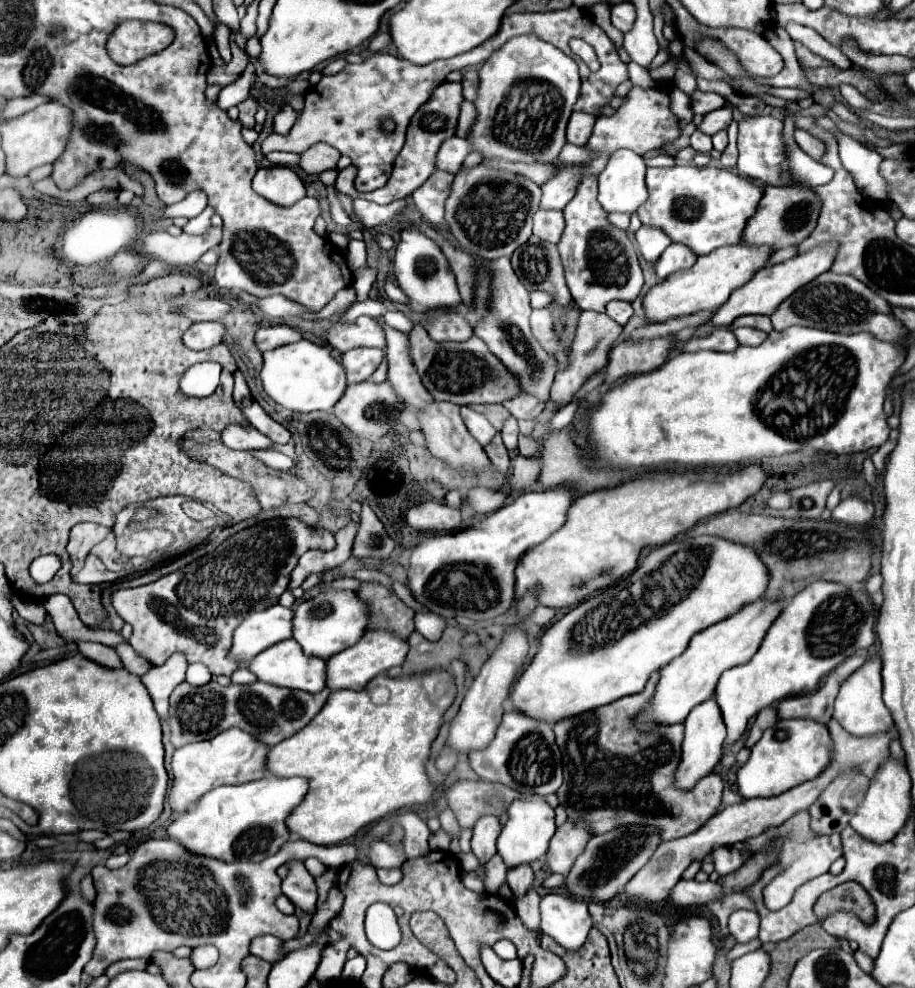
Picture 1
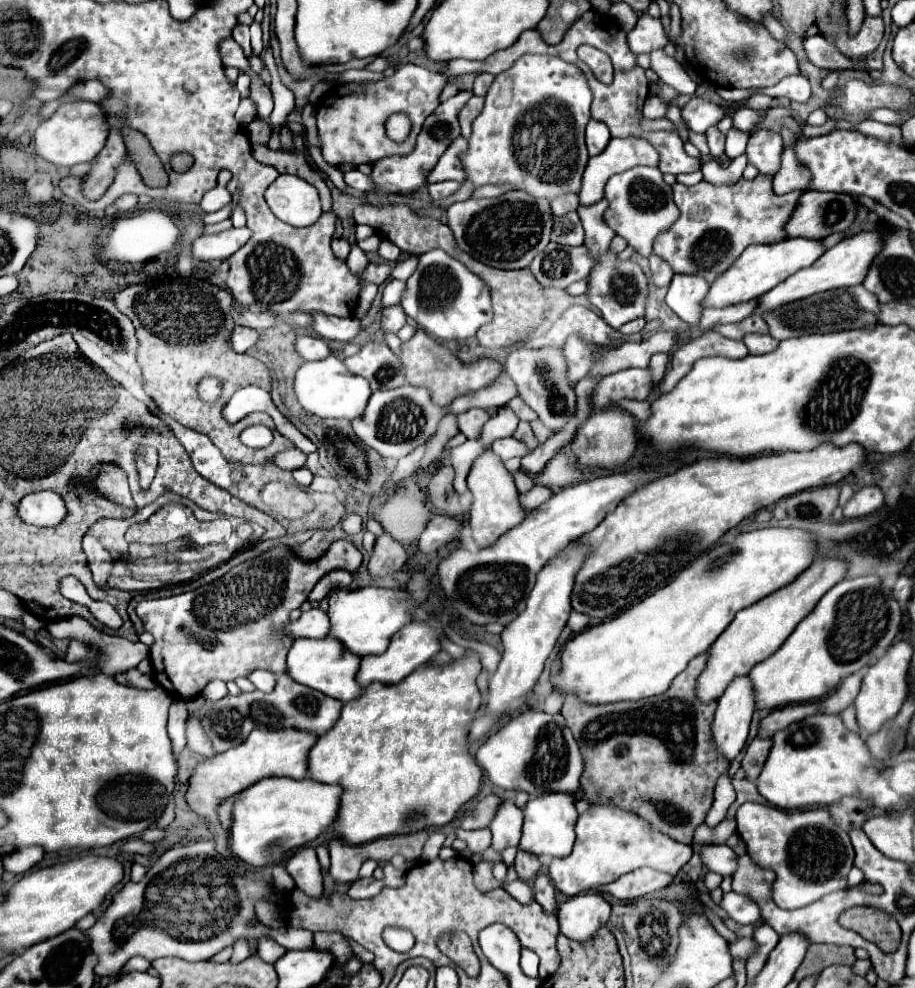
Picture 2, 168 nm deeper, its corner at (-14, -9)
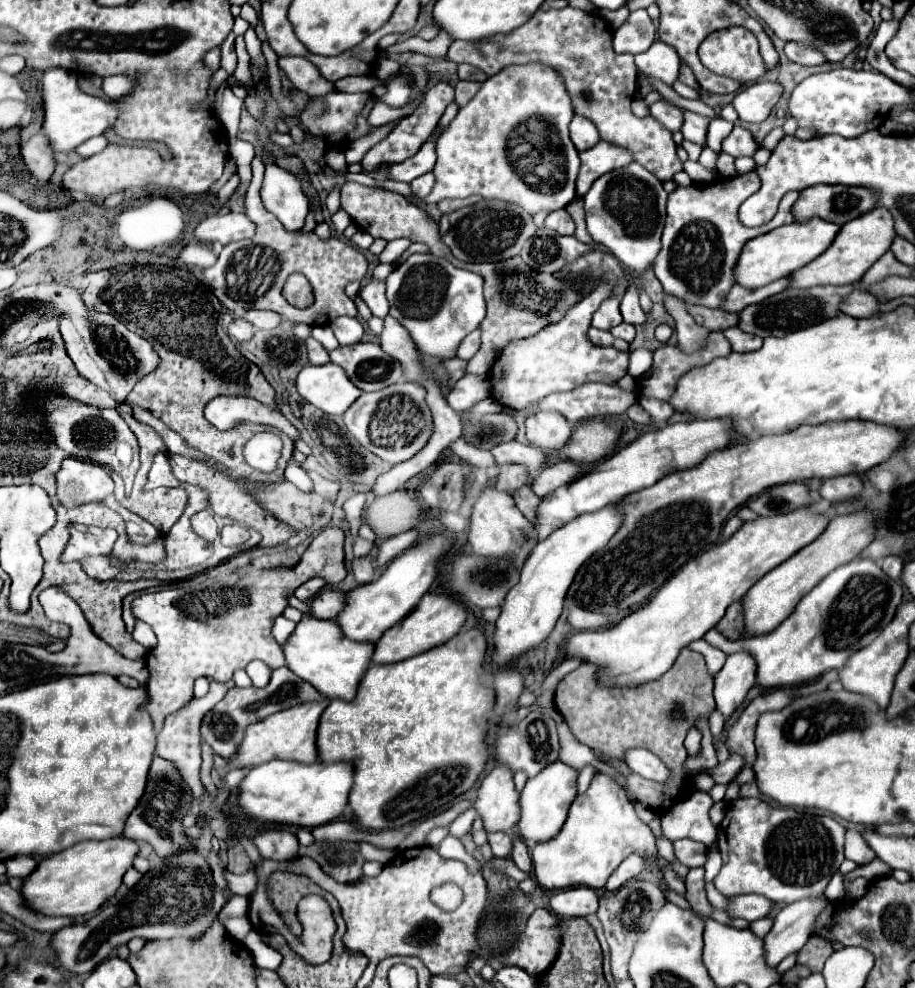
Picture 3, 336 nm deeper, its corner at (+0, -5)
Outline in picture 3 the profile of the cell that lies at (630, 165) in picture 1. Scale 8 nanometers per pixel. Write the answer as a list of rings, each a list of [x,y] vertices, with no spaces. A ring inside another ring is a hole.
[[[638,163],[614,169],[592,183],[584,195],[588,233],[596,243],[606,245],[628,269],[642,275],[660,251],[660,235],[666,219],[666,191],[650,171]]]

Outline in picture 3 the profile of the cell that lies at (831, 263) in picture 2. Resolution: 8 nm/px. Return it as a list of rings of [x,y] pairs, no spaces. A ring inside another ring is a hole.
[[[876,207],[862,217],[856,217],[842,225],[834,243],[812,263],[802,267],[798,273],[792,273],[790,287],[814,287],[814,285],[848,285],[860,281],[862,275],[890,249],[896,239],[894,219],[886,207]]]

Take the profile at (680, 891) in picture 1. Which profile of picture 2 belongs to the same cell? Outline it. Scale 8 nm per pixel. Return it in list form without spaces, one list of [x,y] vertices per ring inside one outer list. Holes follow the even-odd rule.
[[[734,891],[724,893],[720,907],[728,913],[730,919],[734,919],[736,923],[748,925],[748,923],[756,923],[760,919],[760,909],[756,907],[756,903],[752,899],[748,899],[746,895],[738,895]]]

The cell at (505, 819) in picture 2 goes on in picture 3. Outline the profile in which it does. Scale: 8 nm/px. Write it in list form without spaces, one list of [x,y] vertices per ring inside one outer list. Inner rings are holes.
[[[496,765],[482,779],[474,807],[482,817],[486,831],[510,831],[520,819],[518,801],[520,791],[514,787],[514,771]]]

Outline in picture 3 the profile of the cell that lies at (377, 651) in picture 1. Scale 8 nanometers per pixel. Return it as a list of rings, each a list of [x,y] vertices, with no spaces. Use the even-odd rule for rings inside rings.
[[[426,593],[422,601],[418,603],[418,607],[406,619],[402,619],[402,623],[396,623],[394,627],[390,627],[390,631],[386,631],[378,639],[372,661],[374,663],[398,663],[418,653],[424,653],[432,647],[438,647],[446,643],[448,639],[452,639],[454,633],[462,629],[464,621],[466,621],[466,607],[460,601],[446,597],[446,595],[438,595],[438,593]]]

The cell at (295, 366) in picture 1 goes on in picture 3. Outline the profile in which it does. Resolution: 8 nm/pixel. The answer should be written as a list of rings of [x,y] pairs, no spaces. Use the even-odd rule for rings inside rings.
[[[334,363],[304,367],[296,379],[296,385],[298,393],[308,403],[328,415],[344,415],[344,411],[362,395],[362,391],[350,383],[342,367]]]

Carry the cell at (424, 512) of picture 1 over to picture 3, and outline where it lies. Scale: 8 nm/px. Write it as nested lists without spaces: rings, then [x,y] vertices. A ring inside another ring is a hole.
[[[410,529],[410,531],[404,531],[400,535],[394,535],[386,541],[382,541],[380,549],[378,549],[378,555],[376,555],[376,567],[382,567],[386,563],[390,563],[392,559],[396,559],[402,551],[414,547],[418,541],[418,531],[416,529]]]

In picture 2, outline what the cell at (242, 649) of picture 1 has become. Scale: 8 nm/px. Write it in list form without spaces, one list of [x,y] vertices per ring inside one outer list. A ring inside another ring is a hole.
[[[312,607],[310,611],[302,613],[302,617],[298,621],[288,621],[282,631],[290,639],[298,639],[298,637],[320,639],[320,637],[326,637],[326,633],[328,633],[328,615],[322,609]]]

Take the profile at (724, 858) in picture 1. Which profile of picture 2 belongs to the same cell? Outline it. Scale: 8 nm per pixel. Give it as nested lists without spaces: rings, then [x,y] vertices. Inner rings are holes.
[[[704,845],[700,857],[710,871],[720,873],[722,877],[734,875],[738,869],[738,855],[728,845]]]

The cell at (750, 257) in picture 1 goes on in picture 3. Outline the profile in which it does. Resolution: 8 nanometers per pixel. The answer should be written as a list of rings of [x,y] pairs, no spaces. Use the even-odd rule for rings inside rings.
[[[812,217],[810,221],[804,221],[804,223],[794,221],[790,225],[776,227],[762,237],[754,237],[742,249],[742,255],[738,259],[738,267],[734,271],[736,281],[742,287],[758,289],[758,287],[764,287],[764,285],[780,279],[780,277],[788,277],[794,271],[798,271],[800,267],[814,261],[818,255],[822,255],[832,245],[838,231],[840,231],[840,225]]]

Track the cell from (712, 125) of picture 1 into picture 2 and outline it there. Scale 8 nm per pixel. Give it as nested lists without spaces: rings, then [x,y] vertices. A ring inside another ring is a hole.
[[[740,107],[740,109],[736,109],[732,113],[732,127],[738,129],[738,131],[750,133],[750,131],[754,131],[754,127],[756,127],[758,121],[760,121],[758,111],[748,109],[748,107]]]

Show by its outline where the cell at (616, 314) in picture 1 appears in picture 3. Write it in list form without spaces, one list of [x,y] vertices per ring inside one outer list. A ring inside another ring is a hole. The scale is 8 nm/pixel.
[[[620,323],[620,325],[614,327],[610,333],[612,333],[614,337],[618,337],[618,339],[628,341],[628,343],[632,343],[632,339],[636,337],[636,329],[634,329],[634,325],[628,325],[628,323]]]

